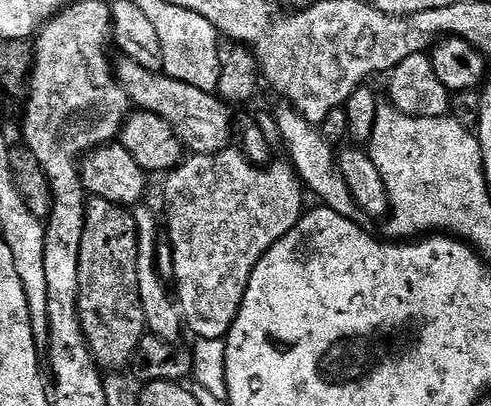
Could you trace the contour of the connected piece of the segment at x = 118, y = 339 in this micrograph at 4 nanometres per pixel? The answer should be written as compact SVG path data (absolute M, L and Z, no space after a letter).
M90 197L85 203L85 226L81 229L78 258L77 315L81 321L81 331L85 333L85 344L102 371L124 371L132 363L135 348L139 348L139 340L147 332L143 306L139 304L139 280L135 280L137 225L132 213L111 200Z

